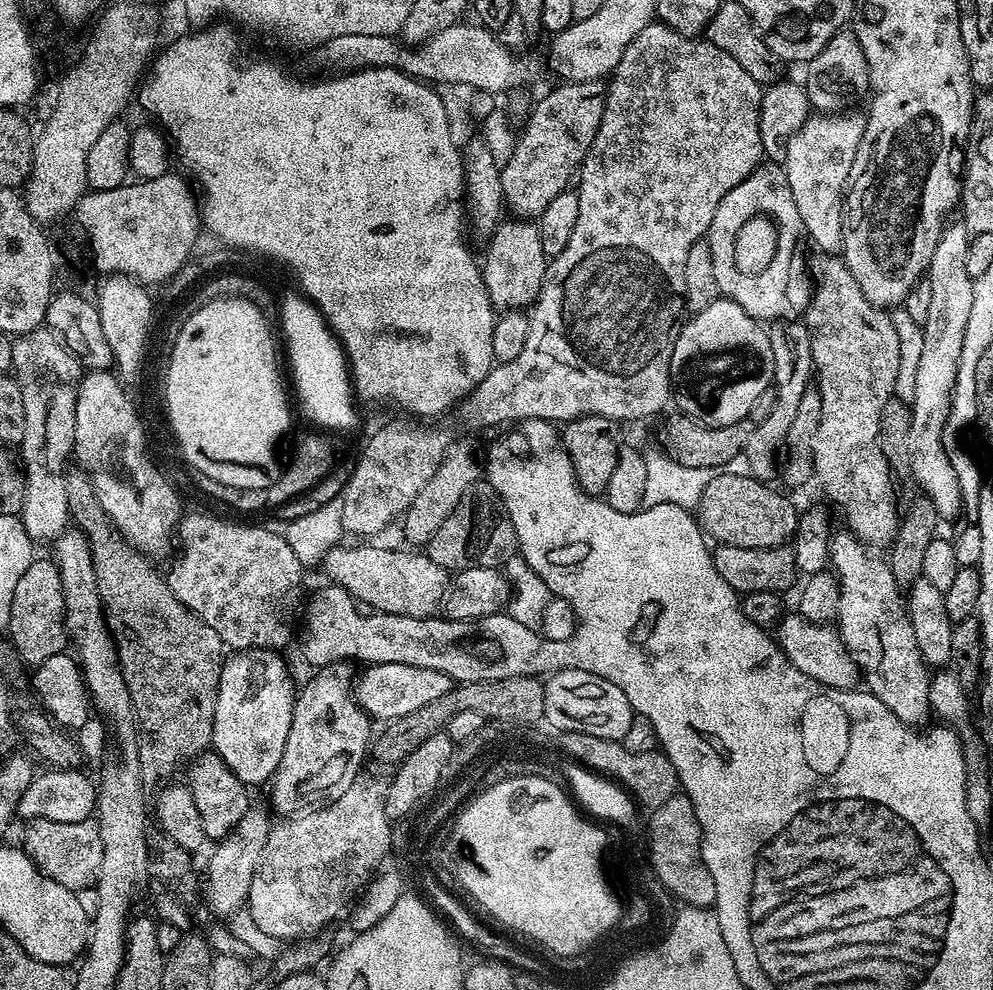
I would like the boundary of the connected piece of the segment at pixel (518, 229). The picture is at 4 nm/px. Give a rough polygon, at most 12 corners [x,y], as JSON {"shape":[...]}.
{"shape":[[505,219],[487,237],[493,309],[535,304],[550,263],[536,224]]}

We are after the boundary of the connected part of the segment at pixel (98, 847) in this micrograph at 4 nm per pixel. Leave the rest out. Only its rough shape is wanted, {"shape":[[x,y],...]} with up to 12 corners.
{"shape":[[95,819],[29,820],[24,853],[54,882],[91,889],[102,866]]}

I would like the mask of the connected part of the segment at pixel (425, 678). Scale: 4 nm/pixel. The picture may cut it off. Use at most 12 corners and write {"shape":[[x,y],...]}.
{"shape":[[370,664],[354,699],[373,721],[422,710],[454,686],[438,670]]}

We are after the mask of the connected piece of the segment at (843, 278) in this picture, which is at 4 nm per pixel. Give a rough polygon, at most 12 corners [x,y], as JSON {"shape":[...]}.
{"shape":[[836,254],[810,260],[815,483],[869,546],[900,529],[880,423],[898,330]]}

